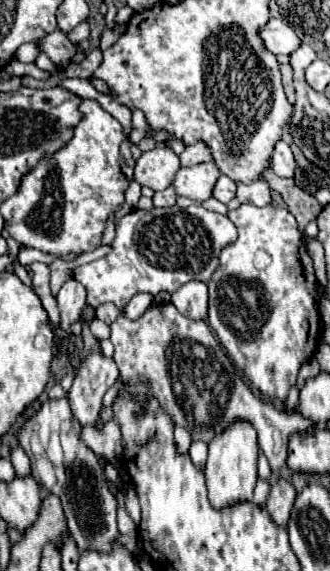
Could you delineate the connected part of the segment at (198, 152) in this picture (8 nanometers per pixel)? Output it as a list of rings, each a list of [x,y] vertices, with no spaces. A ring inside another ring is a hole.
[[[201,142],[191,144],[179,154],[179,160],[181,160],[181,166],[195,166],[201,162],[209,162],[211,160],[209,148],[205,148],[205,144],[201,144]]]

